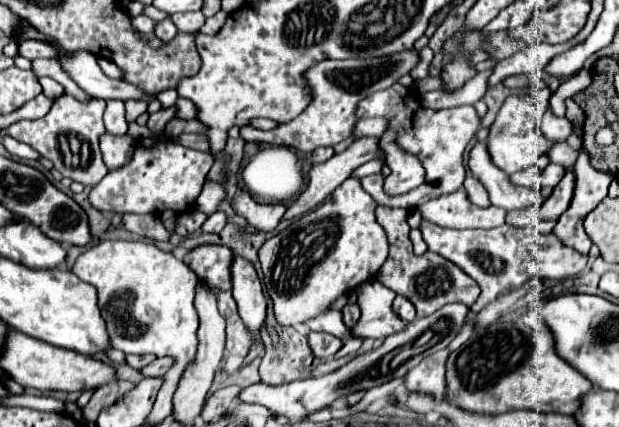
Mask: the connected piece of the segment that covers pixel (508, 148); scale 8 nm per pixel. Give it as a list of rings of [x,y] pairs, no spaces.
[[[544,90],[544,96],[532,96],[532,94],[524,94],[524,96],[508,96],[506,102],[502,104],[494,124],[490,126],[488,138],[486,138],[486,146],[488,146],[488,154],[492,158],[492,164],[496,164],[500,170],[504,170],[508,176],[524,170],[528,166],[534,166],[540,154],[546,154],[552,146],[550,140],[546,140],[546,136],[540,130],[540,122],[542,116],[548,108],[548,98],[550,98],[550,90]]]

